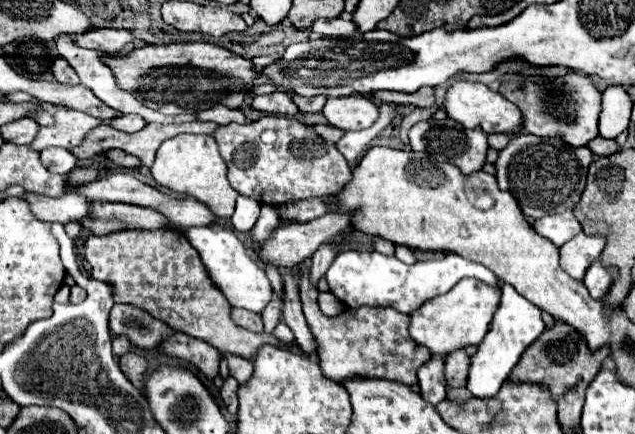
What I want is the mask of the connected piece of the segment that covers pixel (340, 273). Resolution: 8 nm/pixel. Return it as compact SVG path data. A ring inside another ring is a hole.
M343 250L337 254L335 262L327 270L325 278L331 292L349 308L361 306L391 306L403 314L415 312L427 300L449 292L461 278L477 278L483 282L497 282L495 274L477 262L465 260L457 254L445 254L439 260L421 260L415 264L403 264L395 256L385 256L379 252L357 252Z

